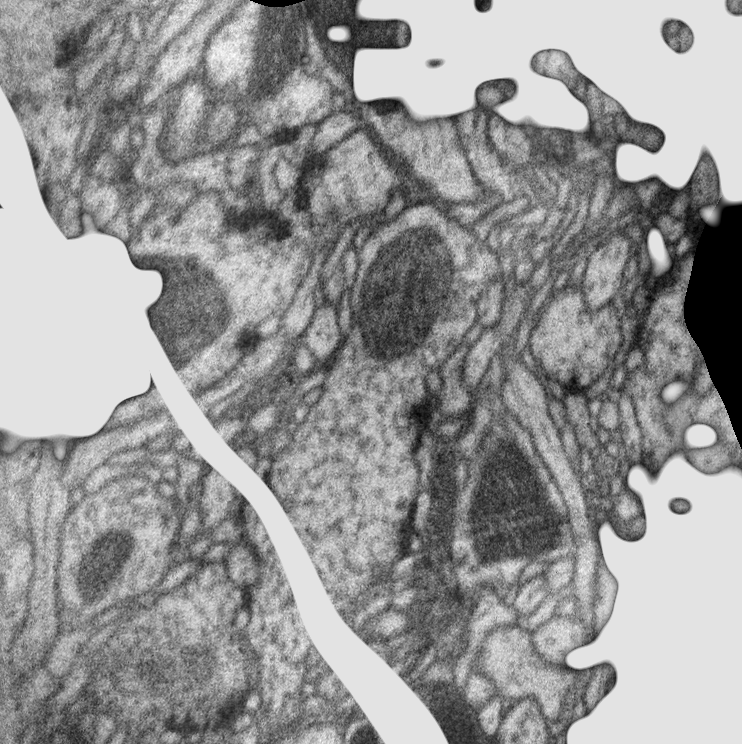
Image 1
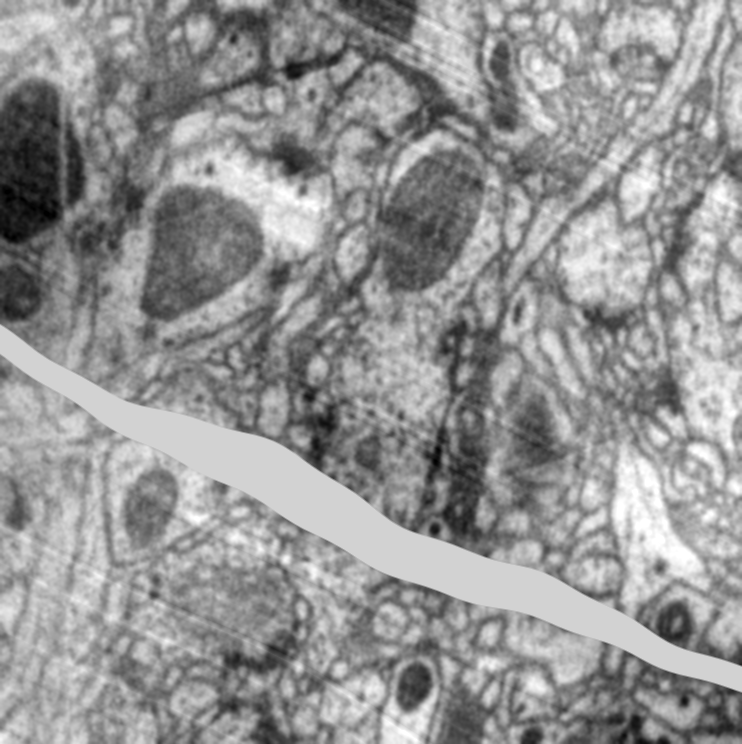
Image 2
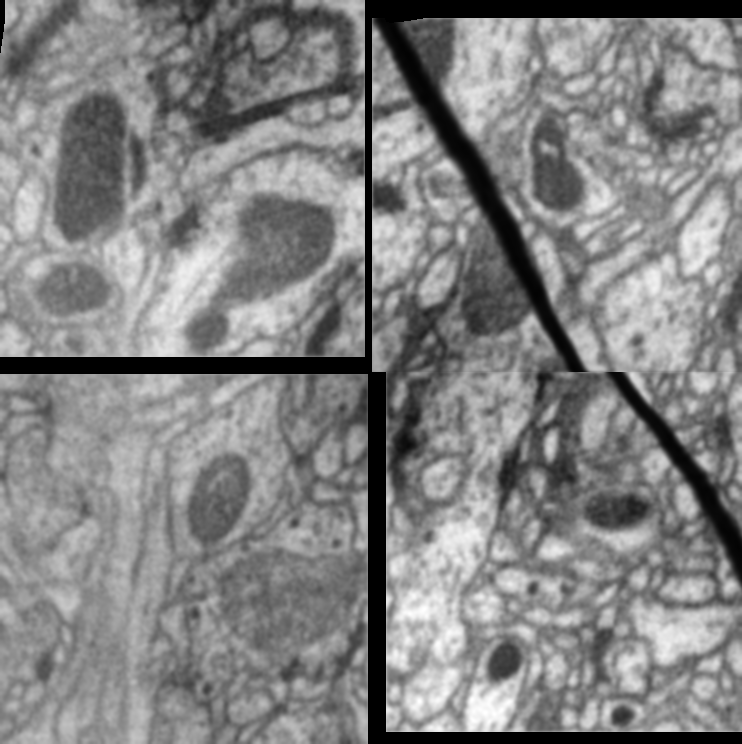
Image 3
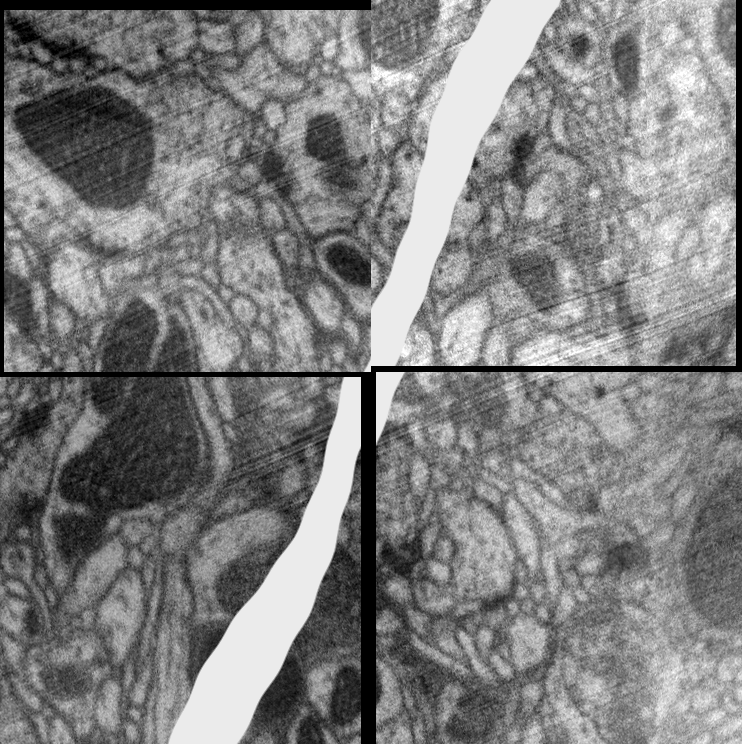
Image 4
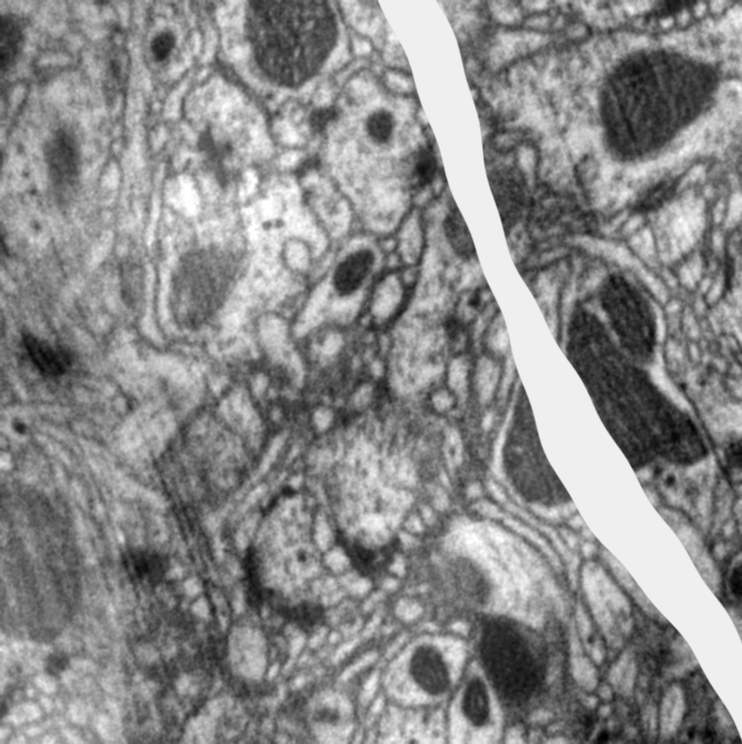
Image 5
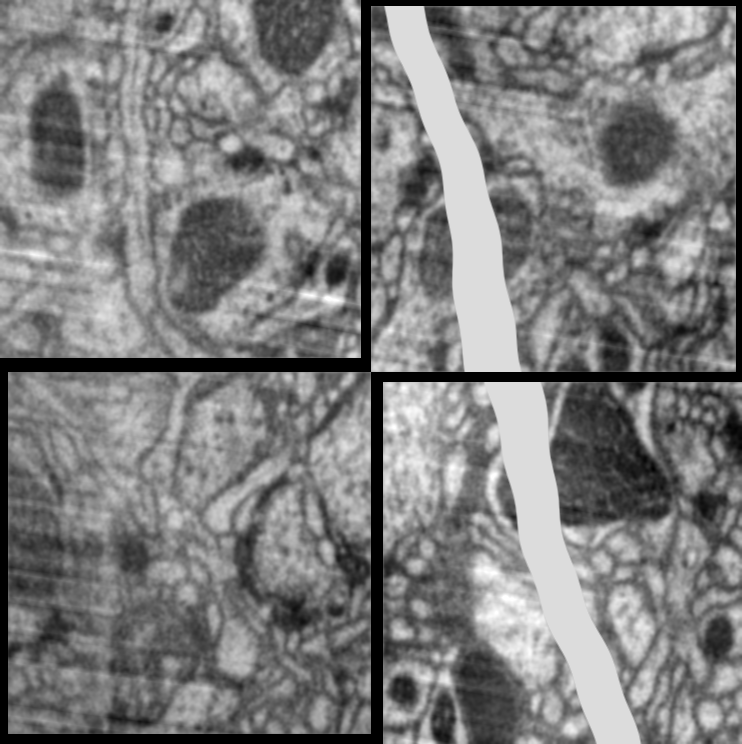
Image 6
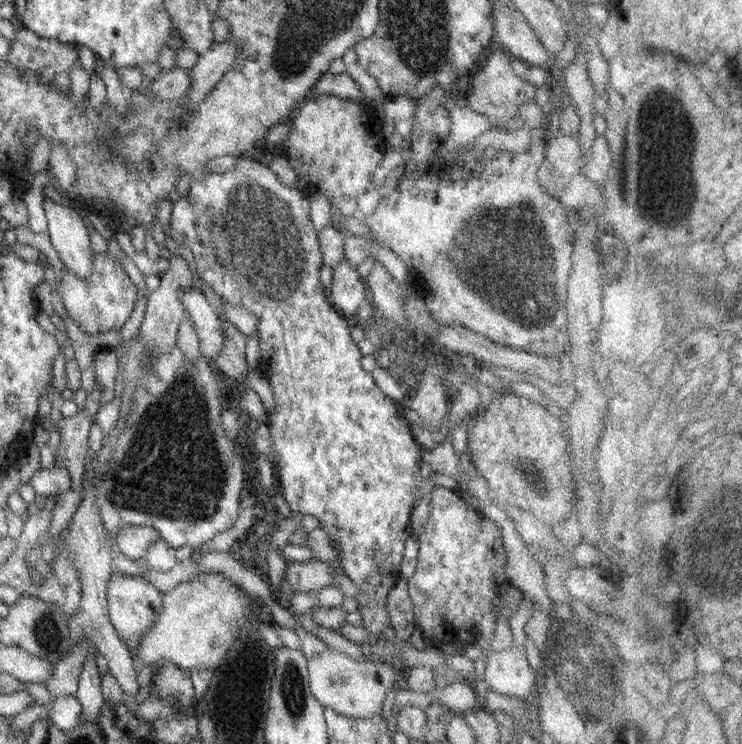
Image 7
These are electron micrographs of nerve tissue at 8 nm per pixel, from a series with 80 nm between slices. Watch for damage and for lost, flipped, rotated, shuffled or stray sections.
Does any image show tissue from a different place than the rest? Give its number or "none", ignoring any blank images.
none

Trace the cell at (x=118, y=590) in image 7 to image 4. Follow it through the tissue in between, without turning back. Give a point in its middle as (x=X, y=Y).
(x=119, y=615)

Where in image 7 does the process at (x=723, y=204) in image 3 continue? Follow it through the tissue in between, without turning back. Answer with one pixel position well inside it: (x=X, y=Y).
(x=71, y=241)

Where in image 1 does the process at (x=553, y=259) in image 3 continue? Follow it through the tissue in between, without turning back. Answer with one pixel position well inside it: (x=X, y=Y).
(x=491, y=305)

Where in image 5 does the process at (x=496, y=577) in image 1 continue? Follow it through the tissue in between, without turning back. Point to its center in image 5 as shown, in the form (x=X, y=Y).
(x=620, y=419)

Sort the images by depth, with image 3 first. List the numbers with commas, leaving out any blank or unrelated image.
3, 2, 1, 7, 6, 5, 4

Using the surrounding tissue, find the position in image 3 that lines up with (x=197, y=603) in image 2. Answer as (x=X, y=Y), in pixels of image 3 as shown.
(x=262, y=599)

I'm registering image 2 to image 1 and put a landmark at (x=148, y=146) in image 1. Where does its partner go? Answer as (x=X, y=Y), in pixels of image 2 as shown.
(x=163, y=80)

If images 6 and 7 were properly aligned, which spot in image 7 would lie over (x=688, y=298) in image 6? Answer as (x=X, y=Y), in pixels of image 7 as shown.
(x=72, y=299)

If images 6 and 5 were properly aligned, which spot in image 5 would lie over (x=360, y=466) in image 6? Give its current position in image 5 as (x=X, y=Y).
(x=367, y=471)

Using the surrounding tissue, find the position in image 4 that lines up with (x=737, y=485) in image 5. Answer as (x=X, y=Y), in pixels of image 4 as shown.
(x=29, y=530)

